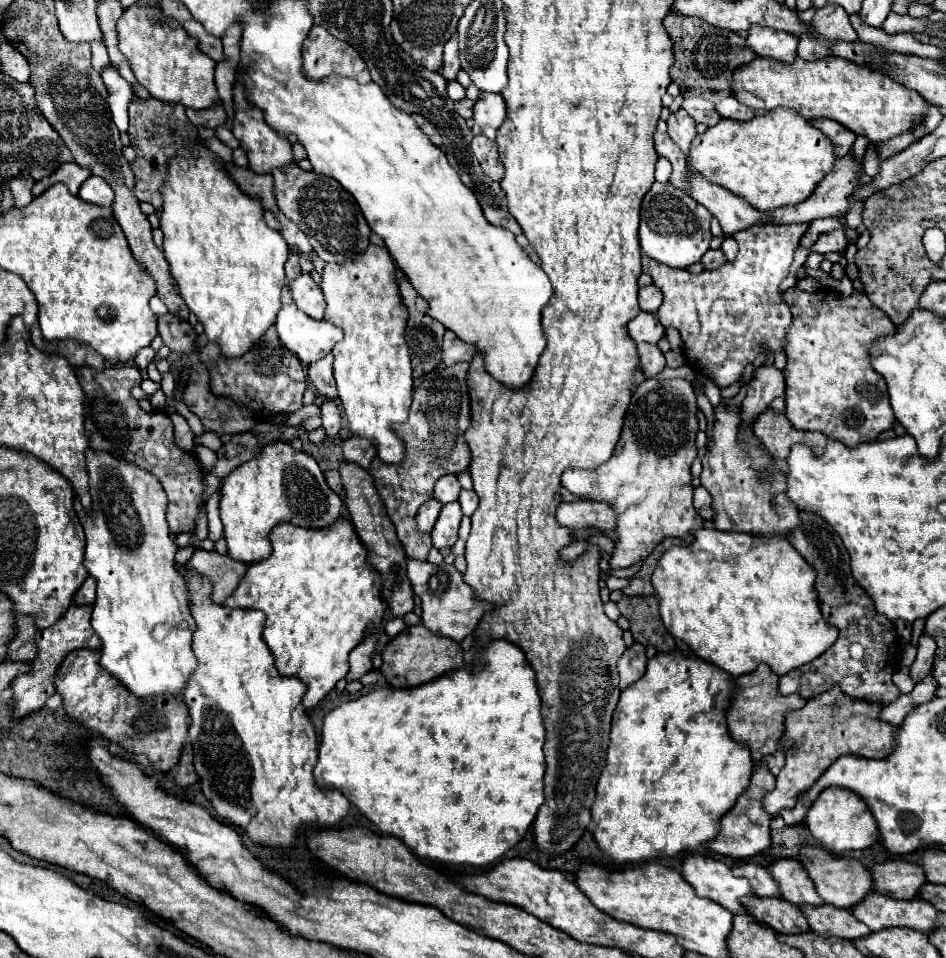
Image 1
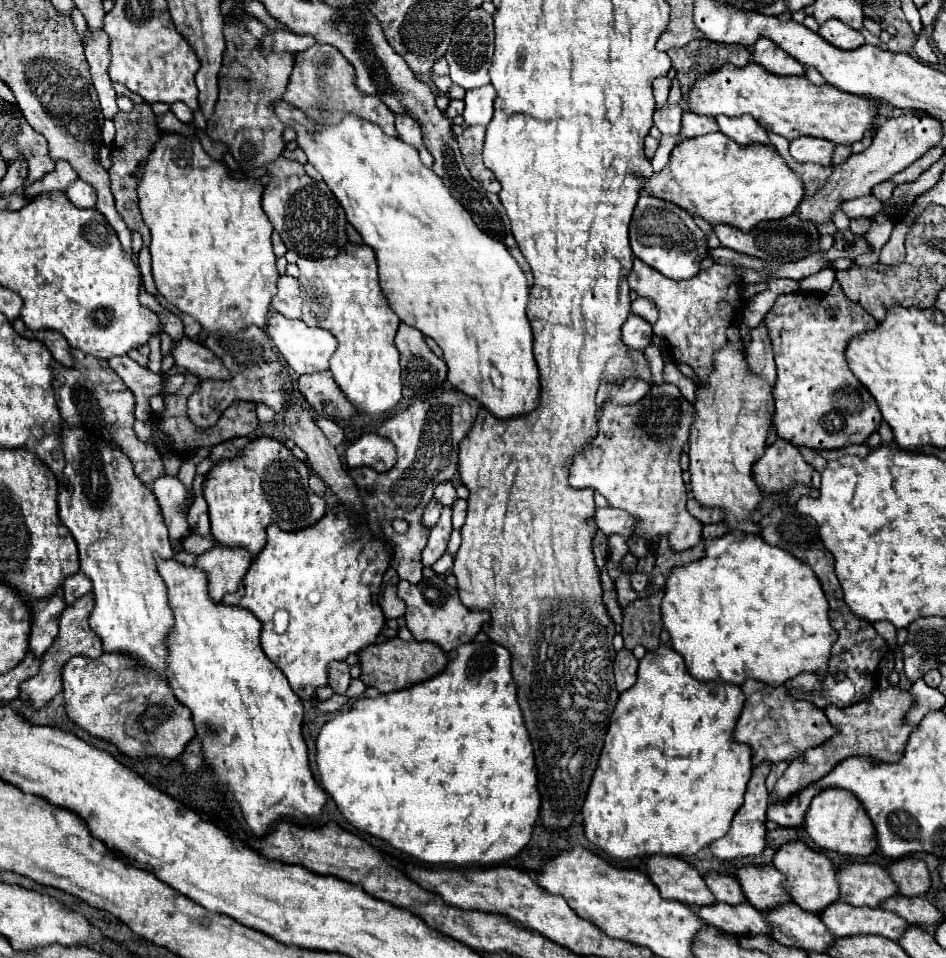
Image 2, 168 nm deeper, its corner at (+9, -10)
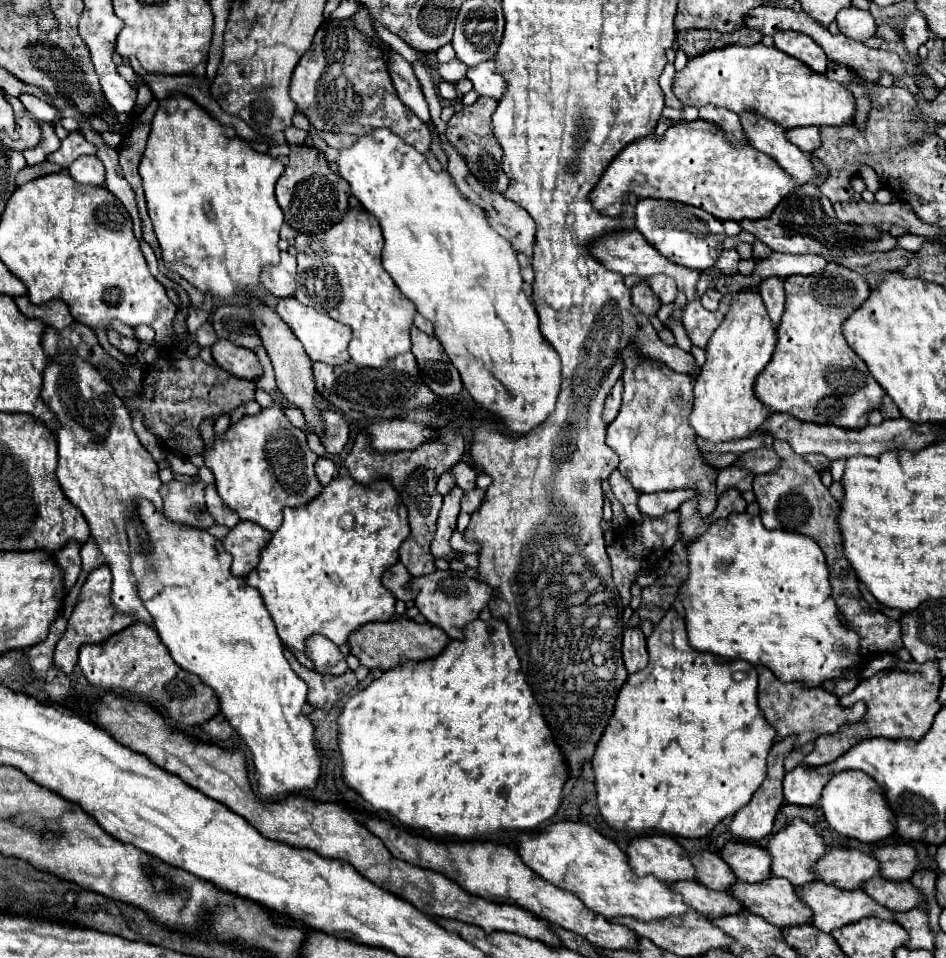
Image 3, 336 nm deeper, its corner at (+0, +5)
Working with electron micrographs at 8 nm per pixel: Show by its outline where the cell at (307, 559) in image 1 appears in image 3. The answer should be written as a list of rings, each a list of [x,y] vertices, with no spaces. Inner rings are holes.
[[[350,476],[334,478],[312,504],[298,510],[284,508],[282,526],[260,552],[260,562],[246,576],[246,582],[262,594],[262,600],[276,622],[278,636],[286,646],[308,654],[306,642],[314,634],[322,634],[340,646],[348,642],[356,628],[368,622],[392,620],[396,598],[382,586],[382,574],[398,562],[398,548],[408,534],[408,512],[404,504],[400,504],[400,496],[396,496],[392,484],[384,480],[372,484],[372,488],[364,488]]]

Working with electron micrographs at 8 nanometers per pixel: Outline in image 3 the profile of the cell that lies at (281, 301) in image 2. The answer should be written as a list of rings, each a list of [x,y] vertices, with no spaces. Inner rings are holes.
[[[282,252],[280,258],[282,258],[280,264],[272,268],[264,268],[264,276],[260,280],[262,280],[262,286],[270,290],[274,296],[288,298],[288,296],[294,296],[298,290],[296,258],[290,256],[288,252]]]

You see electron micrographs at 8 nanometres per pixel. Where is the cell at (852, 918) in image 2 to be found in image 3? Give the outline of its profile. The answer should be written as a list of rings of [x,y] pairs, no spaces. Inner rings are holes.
[[[816,882],[816,884],[808,884],[808,888],[796,888],[800,892],[800,896],[804,896],[804,900],[808,900],[808,904],[812,904],[812,924],[822,930],[822,932],[832,932],[834,928],[858,922],[866,916],[878,916],[884,920],[896,920],[896,912],[884,908],[882,904],[878,904],[874,898],[870,898],[864,890],[840,890],[832,884],[824,884],[824,882]]]

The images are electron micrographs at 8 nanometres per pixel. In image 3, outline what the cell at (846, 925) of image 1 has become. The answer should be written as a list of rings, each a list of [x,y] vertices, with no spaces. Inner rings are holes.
[[[772,876],[770,880],[758,884],[736,882],[730,892],[732,896],[740,898],[740,902],[752,914],[760,914],[778,928],[812,924],[812,910],[798,896],[796,888],[784,878]]]

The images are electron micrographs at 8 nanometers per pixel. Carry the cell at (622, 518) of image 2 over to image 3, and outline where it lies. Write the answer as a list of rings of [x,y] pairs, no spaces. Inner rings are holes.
[[[672,490],[672,492],[658,492],[658,494],[640,494],[638,496],[638,510],[646,516],[662,516],[670,510],[678,510],[682,502],[688,500],[688,490]]]

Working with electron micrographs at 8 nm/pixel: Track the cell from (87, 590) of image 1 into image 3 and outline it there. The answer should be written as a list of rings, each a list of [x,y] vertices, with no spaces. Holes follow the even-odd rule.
[[[90,538],[88,544],[82,546],[80,558],[82,558],[82,572],[84,572],[84,574],[90,574],[92,570],[96,570],[96,568],[100,568],[100,566],[104,564],[104,556],[102,556],[102,552],[96,548],[96,542],[94,542],[92,538]]]

